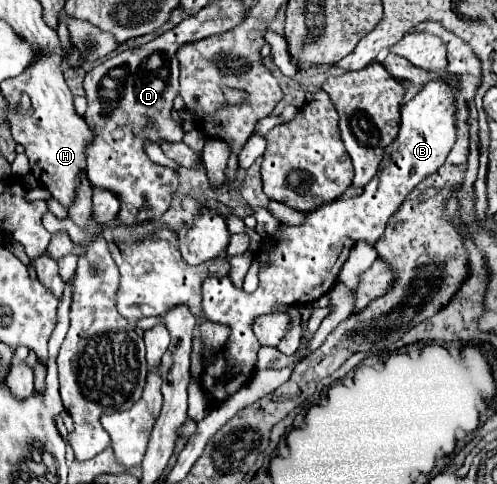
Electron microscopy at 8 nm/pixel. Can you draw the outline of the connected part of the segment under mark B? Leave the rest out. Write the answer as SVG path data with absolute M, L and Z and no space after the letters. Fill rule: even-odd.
M448 76L438 78L428 82L402 106L402 126L398 138L386 148L380 172L364 186L360 196L348 200L338 198L316 208L314 212L308 212L306 224L302 226L282 226L282 232L272 238L272 252L260 252L260 284L254 294L238 290L228 276L208 278L202 284L202 308L206 318L232 328L226 348L216 354L216 362L202 374L202 392L210 402L220 404L232 396L228 392L228 382L234 376L234 392L238 392L238 388L242 388L242 384L254 374L256 354L260 350L260 344L252 332L256 316L272 312L276 304L302 306L326 294L334 286L352 246L360 240L374 244L382 236L388 218L404 204L406 196L426 176L438 172L456 140L456 90L456 82L448 80Z

